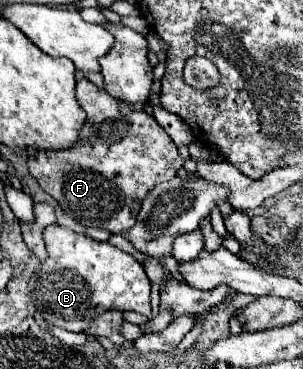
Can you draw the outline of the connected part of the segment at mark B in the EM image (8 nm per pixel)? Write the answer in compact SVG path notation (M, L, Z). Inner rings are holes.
M58 224L44 230L44 242L48 258L44 264L38 264L36 274L28 280L28 292L36 310L44 314L44 320L50 326L68 332L84 332L96 316L108 310L132 310L144 316L150 314L150 280L144 266L130 254L108 242L96 242Z

